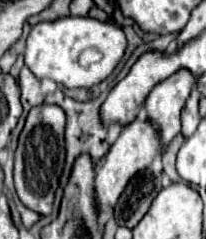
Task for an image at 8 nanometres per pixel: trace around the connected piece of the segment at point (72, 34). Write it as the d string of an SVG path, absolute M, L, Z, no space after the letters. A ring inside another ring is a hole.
M61 17L55 21L37 23L27 39L25 47L25 65L33 71L37 79L53 79L57 85L63 87L93 87L105 81L117 63L123 59L127 49L127 37L121 27L115 23L91 19L91 17ZM87 47L97 47L103 51L103 59L93 63L91 67L83 69L77 63L77 57Z

